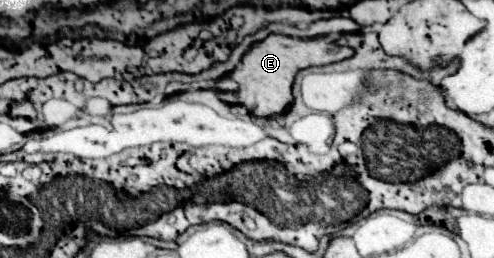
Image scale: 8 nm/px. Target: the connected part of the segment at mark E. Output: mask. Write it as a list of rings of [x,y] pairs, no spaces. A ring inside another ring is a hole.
[[[269,34],[265,40],[255,42],[249,46],[249,50],[243,54],[241,64],[227,74],[231,80],[239,84],[237,98],[243,100],[243,106],[255,114],[255,116],[273,116],[285,112],[285,108],[291,102],[291,84],[301,68],[309,66],[323,66],[331,62],[339,62],[353,56],[353,50],[347,46],[337,46],[333,42],[317,40],[317,38],[293,38],[283,34]]]

